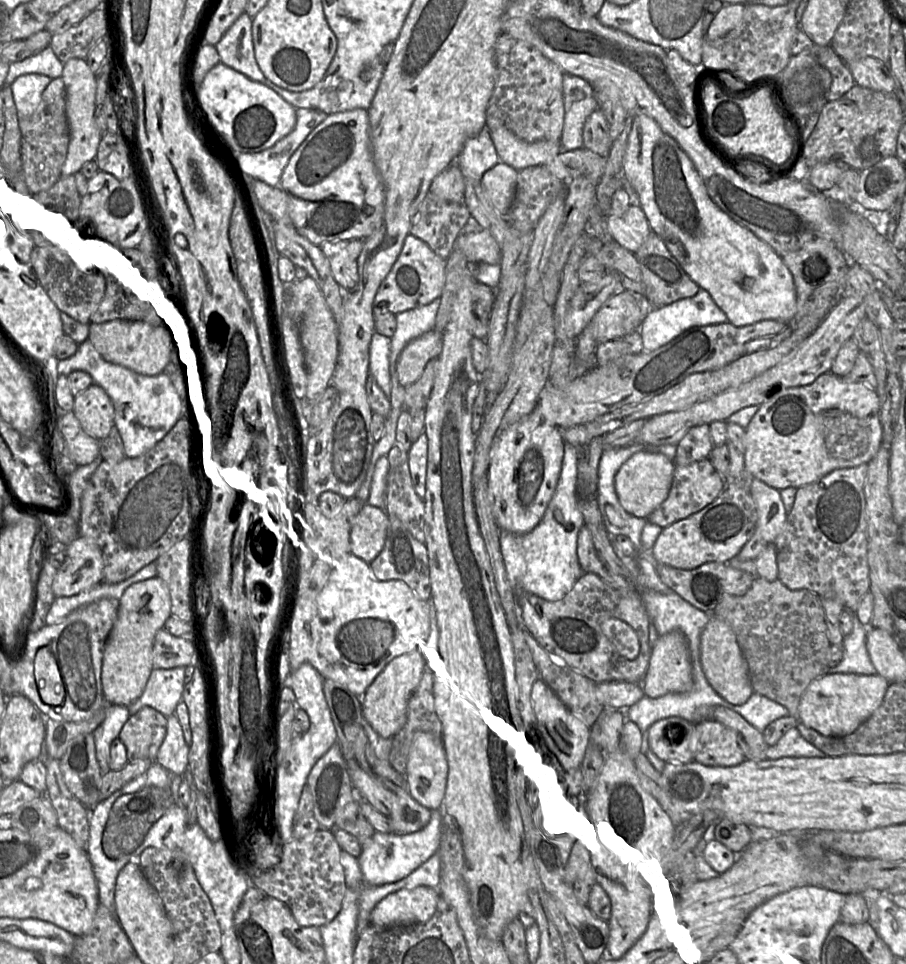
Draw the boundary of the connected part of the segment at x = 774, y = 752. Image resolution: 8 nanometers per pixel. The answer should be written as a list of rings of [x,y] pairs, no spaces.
[[[796,726],[788,730],[781,739],[766,751],[766,760],[785,757],[824,758],[826,755],[805,740]]]

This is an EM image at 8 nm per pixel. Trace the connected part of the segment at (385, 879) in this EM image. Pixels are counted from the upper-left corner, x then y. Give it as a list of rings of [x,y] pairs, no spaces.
[[[441,803],[441,809],[432,810],[432,815],[431,815],[431,818],[428,821],[428,823],[423,828],[421,828],[420,830],[418,830],[416,832],[403,834],[403,833],[397,833],[397,832],[381,833],[381,832],[376,831],[370,839],[368,839],[365,842],[362,842],[362,851],[361,851],[360,856],[358,857],[358,861],[359,861],[360,869],[363,874],[364,882],[368,885],[383,885],[383,884],[388,884],[388,883],[393,883],[393,882],[399,881],[399,880],[405,878],[406,876],[408,876],[409,874],[411,874],[413,871],[415,871],[424,862],[426,862],[428,859],[430,859],[438,851],[438,848],[439,848],[440,842],[441,842],[441,835],[444,830],[445,824],[446,824],[446,816],[442,812],[442,803]]]

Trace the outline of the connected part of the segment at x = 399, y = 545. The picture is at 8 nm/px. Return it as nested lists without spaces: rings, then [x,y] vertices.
[[[390,525],[385,543],[377,557],[369,563],[377,580],[404,582],[421,601],[428,601],[431,594],[427,548],[404,529]]]

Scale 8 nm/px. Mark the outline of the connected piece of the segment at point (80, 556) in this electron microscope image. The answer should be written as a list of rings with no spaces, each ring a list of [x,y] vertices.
[[[78,535],[66,547],[66,559],[53,580],[56,598],[70,597],[103,582],[103,556],[98,545]]]

